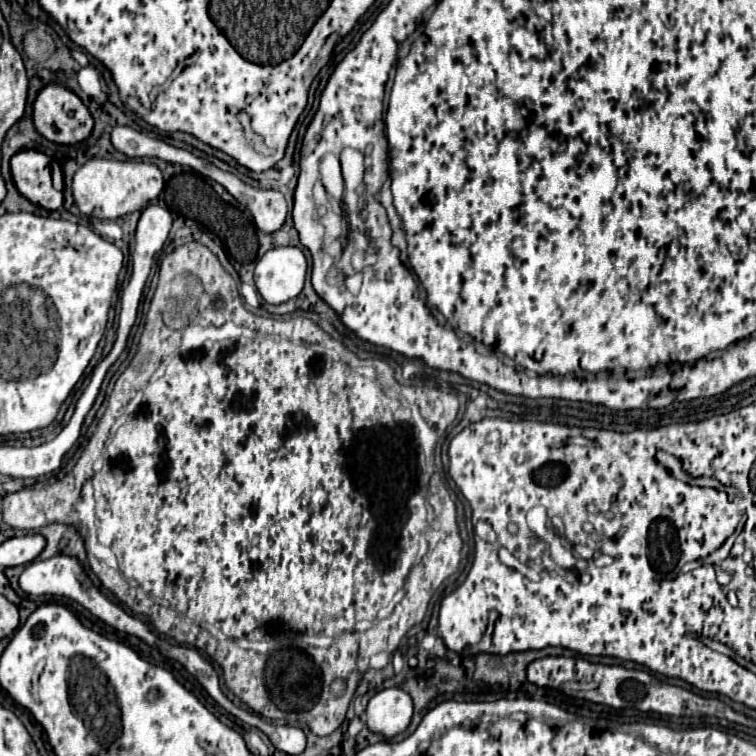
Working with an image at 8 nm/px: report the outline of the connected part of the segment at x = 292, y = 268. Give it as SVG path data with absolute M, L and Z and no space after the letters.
M274 247L256 263L254 281L262 299L280 305L294 299L306 279L306 257L298 247Z

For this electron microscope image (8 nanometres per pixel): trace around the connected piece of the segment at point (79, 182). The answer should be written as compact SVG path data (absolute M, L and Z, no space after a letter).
M90 159L74 175L74 201L76 207L90 217L98 219L118 219L122 215L140 211L152 199L156 199L164 189L162 173L152 163L140 161L108 161L108 159Z

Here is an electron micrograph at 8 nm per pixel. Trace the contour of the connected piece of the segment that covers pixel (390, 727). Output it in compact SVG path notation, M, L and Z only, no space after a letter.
M400 687L378 691L364 711L364 721L370 731L384 737L394 737L410 725L412 719L412 697Z

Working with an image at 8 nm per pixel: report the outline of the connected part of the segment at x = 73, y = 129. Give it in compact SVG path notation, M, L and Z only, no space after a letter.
M46 85L34 101L34 127L38 129L38 133L42 133L46 139L54 143L72 145L84 141L92 133L94 117L90 115L88 107L80 101L80 97L70 89L62 85Z

